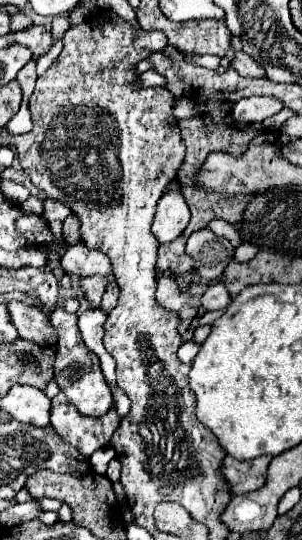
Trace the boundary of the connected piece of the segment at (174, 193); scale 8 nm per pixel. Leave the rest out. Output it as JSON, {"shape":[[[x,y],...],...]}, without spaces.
{"shape":[[[172,181],[156,205],[152,231],[160,243],[168,243],[174,241],[186,229],[188,221],[190,221],[190,209],[180,193],[180,185]]]}

